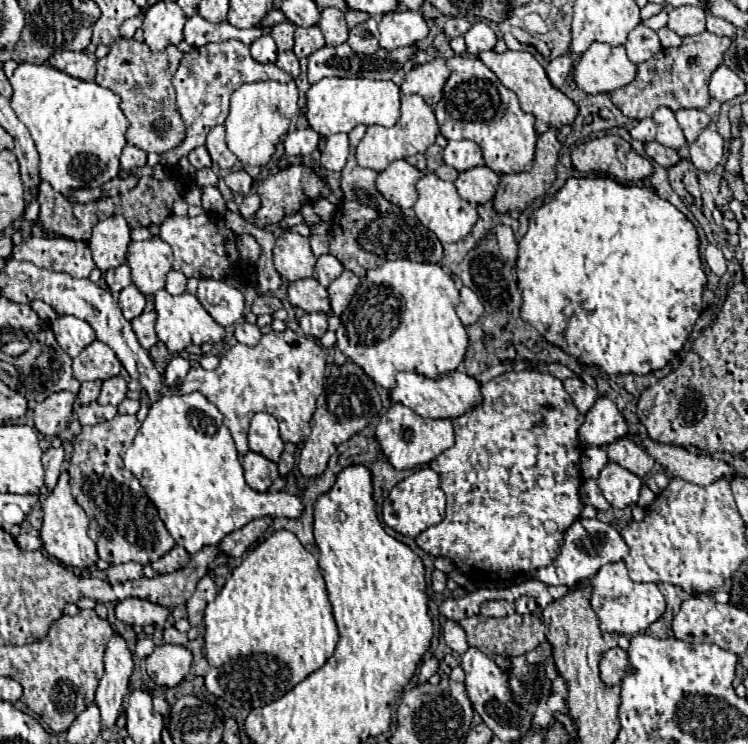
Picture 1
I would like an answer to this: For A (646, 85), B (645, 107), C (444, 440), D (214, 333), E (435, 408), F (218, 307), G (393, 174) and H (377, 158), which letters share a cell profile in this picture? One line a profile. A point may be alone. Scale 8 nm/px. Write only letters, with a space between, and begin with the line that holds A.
A B
C
D
E
F
G
H

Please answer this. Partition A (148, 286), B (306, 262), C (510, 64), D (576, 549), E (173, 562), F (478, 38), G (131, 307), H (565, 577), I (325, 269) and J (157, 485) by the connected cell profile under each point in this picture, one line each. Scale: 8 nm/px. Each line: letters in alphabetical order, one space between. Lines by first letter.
A
B
C
D H
E
F
G
I
J

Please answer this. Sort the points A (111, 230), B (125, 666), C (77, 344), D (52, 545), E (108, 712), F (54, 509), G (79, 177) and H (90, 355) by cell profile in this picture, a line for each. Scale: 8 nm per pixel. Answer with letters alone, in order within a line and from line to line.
A
B E
C
D F
G
H

